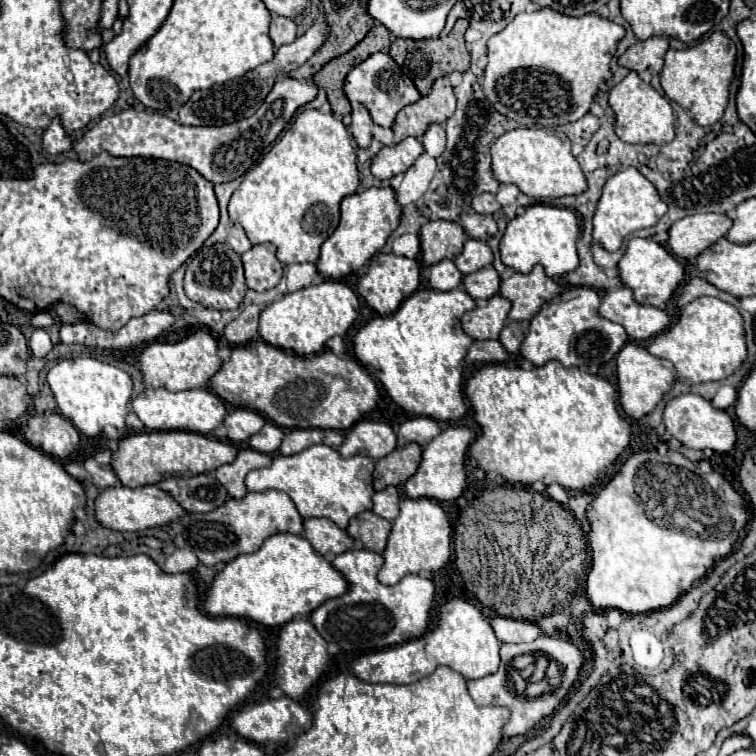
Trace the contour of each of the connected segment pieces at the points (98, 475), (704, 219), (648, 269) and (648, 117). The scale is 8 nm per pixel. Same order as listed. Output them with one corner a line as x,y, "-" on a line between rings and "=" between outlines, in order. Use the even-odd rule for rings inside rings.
88,457
82,467
90,473
90,479
98,489
106,489
106,487
112,487
118,483
118,477
110,465
98,465
92,457
=
702,213
688,215
678,219
668,231
668,247
678,259
694,261
706,247
710,247
716,239
724,237
732,227
732,221
726,215
=
630,239
620,263
618,263
620,279
626,287
632,289
634,301
640,305
652,305
664,309
670,297
674,295
676,287
684,279
684,267
658,243
652,239
=
630,71
608,95
608,105
616,117
616,133
626,143
664,145
674,139
674,111
666,97
644,83
636,71

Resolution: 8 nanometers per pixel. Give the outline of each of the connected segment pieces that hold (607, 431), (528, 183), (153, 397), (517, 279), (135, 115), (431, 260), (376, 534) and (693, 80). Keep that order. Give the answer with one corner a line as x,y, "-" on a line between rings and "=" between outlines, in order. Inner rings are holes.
548,361
546,365
542,367
536,367
536,369
520,369
520,367
506,367
506,365
500,365
500,363
494,363
494,365
486,365
482,369
478,369
468,381
466,381
466,387
464,387
464,393
466,393
466,399
470,403
470,409
472,409
472,417
474,421
480,425
480,435
474,439
474,443
470,445
468,453
470,457
478,463
478,467
486,473
498,473
502,475
508,483
522,483
522,485
532,485
536,481
544,483
544,485
550,485
550,483
558,483
562,485
564,489
570,489
570,491
580,491
580,489
586,489
590,487
592,483
596,483
600,471
608,465
612,465
618,455
626,449
626,445
630,443
630,423
618,413
616,409
616,391
612,387
612,383
608,383
606,379
598,377
598,375
590,375
586,371
580,371
578,367
562,367
558,361
=
518,127
500,135
490,147
492,173
500,183
516,185
524,195
536,199
554,199
578,195
586,191
584,173
570,153
570,141
564,133
554,129
528,129
=
148,387
132,399
132,409
140,417
144,427
150,431
184,429
184,431
194,431
194,433
206,435
212,429
216,429
222,423
222,419
226,417
224,401
216,393
210,393
208,389
186,389
186,391
172,393
162,387
160,389
=
536,265
528,275
514,273
500,283
500,295
512,303
510,321
532,319
542,303
548,301
548,277
542,265
=
292,77
276,81
260,109
234,125
222,127
188,127
168,119
156,111
136,111
128,109
118,115
106,115
98,119
80,139
74,139
64,127
62,119
54,117
50,125
42,133
42,147
50,155
60,155
64,151
74,149
80,161
88,161
96,157
100,151
108,151
114,157
154,157
154,159
168,159
176,163
184,163
196,169
206,181
212,185
234,181
236,177
244,175
272,145
272,141
280,135
280,131
288,125
292,115
298,107
306,105
318,95
318,87
308,81
298,81
=
428,221
420,229
420,259
424,265
434,265
444,259
454,259
468,235
458,223
=
364,511
350,521
350,525
346,527
346,533
352,539
360,541
364,549
374,551
374,553
382,553
386,547
390,527
392,527
390,521
374,515
372,511
=
712,33
708,39
700,41
694,47
674,51
670,49
664,57
664,67
660,73
660,85
668,99
692,111
694,123
708,127
714,125
726,109
728,103
728,87
734,75
736,61
736,45
724,33

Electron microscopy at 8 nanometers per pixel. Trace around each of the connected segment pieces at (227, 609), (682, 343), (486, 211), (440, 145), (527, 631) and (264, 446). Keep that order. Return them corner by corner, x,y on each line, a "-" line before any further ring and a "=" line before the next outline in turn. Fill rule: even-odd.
276,533
268,537
258,551
238,555
214,575
204,599
204,609
210,615
242,617
258,625
276,627
294,617
306,617
326,599
340,597
346,591
346,579
318,555
304,537
=
698,297
688,303
680,311
680,319
666,331
658,333
646,349
660,359
672,361
678,379
686,379
690,383
720,381
732,375
746,359
742,317
736,307
716,297
=
480,193
472,199
472,209
480,215
492,215
500,209
500,203
494,199
492,193
=
430,123
420,141
422,141
422,145
424,145
424,149
426,149
428,155
438,157
444,151
444,145
446,145
446,135
444,135
442,125
=
488,617
496,637
504,643
524,643
534,641
540,635
540,627
522,621
522,619
508,619
508,617
=
268,421
258,433
254,433
254,437
250,437
248,445
250,445
252,449
260,451
260,453
270,455
270,453
274,453
274,451
280,447
282,435
284,435
284,431
282,431
278,425
274,425
274,423

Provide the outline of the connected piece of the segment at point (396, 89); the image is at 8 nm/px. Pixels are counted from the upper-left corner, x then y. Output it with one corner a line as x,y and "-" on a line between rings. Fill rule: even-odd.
374,53
366,61
362,61
360,65
356,65
346,75
344,93
346,93
346,97
350,101
362,103
370,111
372,121
376,125
382,125
382,127
390,127
394,123
396,113
402,107
406,107
410,103
416,103
420,99
420,93
414,87
414,83
402,73
402,69
398,69
398,65
394,63
394,59
390,55
386,55
386,53

